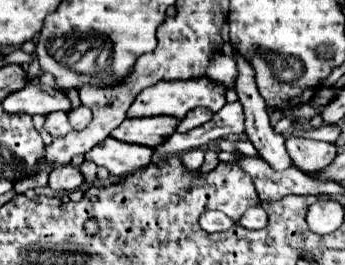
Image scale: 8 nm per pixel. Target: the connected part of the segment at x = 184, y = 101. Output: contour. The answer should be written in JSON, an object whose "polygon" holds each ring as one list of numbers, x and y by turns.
{"polygon":[[203,78,203,80,173,80,173,82,159,82,151,88,145,88,135,102,131,104,131,108,127,110,127,118,139,118,139,116,173,116,177,120,183,120,185,114,189,110,193,110,195,106,205,106,211,112,219,112,225,104,225,86,221,82,213,82,211,78]]}

